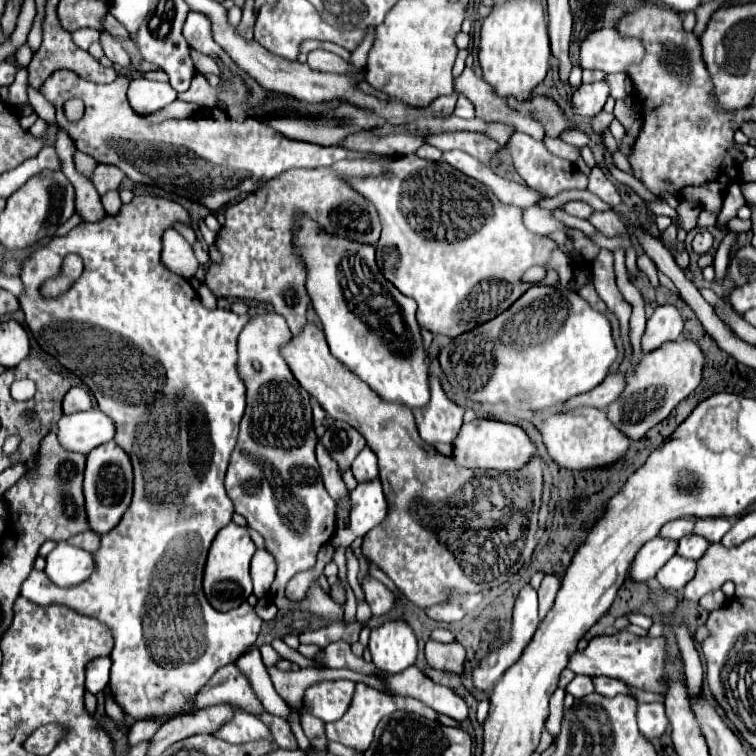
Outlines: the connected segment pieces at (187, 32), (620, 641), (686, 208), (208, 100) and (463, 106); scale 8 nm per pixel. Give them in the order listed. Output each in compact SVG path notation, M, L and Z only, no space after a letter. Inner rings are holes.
M190 12L186 22L184 22L184 38L186 42L202 52L202 54L218 54L220 46L212 38L212 24L206 14L200 12Z
M616 632L612 636L598 636L592 638L588 648L582 652L574 652L570 656L568 668L576 674L588 676L608 676L626 682L628 686L646 690L646 692L660 692L664 694L664 636L660 638L640 638L632 632Z
M680 202L680 206L678 206L678 216L680 216L680 224L686 228L686 232L694 228L698 214L700 214L700 208L696 208L696 204Z
M202 74L194 76L192 80L192 86L186 90L186 92L178 93L177 99L184 102L194 102L198 106L216 106L216 100L218 100L218 92L222 90L224 86L218 86L218 88L212 88L206 78Z
M458 94L458 102L456 102L456 108L454 108L454 116L464 119L475 117L475 108L464 94Z

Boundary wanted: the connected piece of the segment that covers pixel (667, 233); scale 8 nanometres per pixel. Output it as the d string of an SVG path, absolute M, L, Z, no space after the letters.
M670 224L670 226L662 232L662 240L664 240L664 244L668 244L668 246L672 248L672 252L678 252L678 250L684 248L684 246L676 240L676 224Z

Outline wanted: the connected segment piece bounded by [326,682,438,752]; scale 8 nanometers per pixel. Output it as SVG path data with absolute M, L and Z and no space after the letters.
M360 682L360 684L356 684L356 692L354 692L354 698L352 698L352 704L350 704L348 712L346 712L338 722L326 724L328 740L340 742L340 744L344 744L344 746L350 746L350 748L356 748L356 750L362 750L362 752L364 752L364 750L372 744L376 724L378 724L384 716L388 716L388 714L392 714L392 712L396 712L396 710L416 712L416 714L420 714L420 716L424 716L424 718L430 718L430 720L436 720L436 718L438 718L438 712L436 712L436 710L432 710L430 706L426 706L424 702L420 702L420 700L416 700L416 698L400 698L400 696L394 698L394 696L386 696L386 694L374 690L372 686Z

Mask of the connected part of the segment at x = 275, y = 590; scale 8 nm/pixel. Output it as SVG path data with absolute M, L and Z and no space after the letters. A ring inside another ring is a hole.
M244 300L246 305L260 306L268 314L264 316L252 316L252 322L244 326L238 338L238 363L237 369L240 378L244 378L246 386L246 412L240 422L240 436L238 444L230 456L228 472L226 472L226 492L228 498L234 502L234 510L242 514L248 522L250 528L254 528L258 534L262 534L266 542L266 550L274 556L276 560L276 578L270 588L270 598L279 610L296 611L303 610L310 612L320 618L329 621L340 620L344 615L344 608L341 604L336 604L330 600L328 593L320 587L318 580L310 586L306 597L300 602L290 602L284 596L284 588L288 580L304 570L310 570L316 564L316 554L322 548L322 544L328 544L330 538L334 536L336 530L336 510L334 510L334 500L326 492L322 484L322 476L318 474L320 466L316 462L316 432L312 428L312 408L310 408L310 394L298 384L298 380L292 376L288 364L280 356L278 348L290 340L290 330L288 324L282 316L274 314L270 304L259 304L253 300ZM254 360L258 360L260 368L254 368Z

